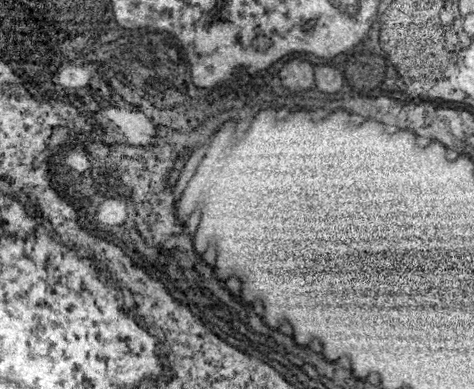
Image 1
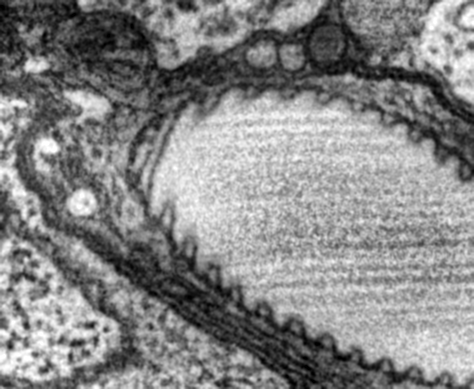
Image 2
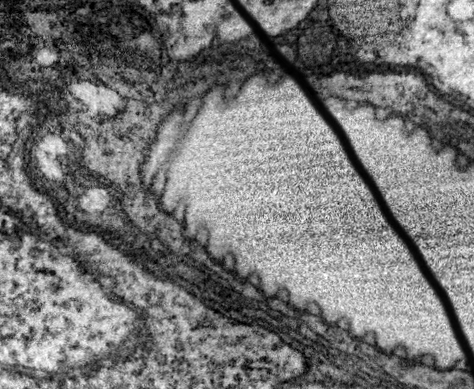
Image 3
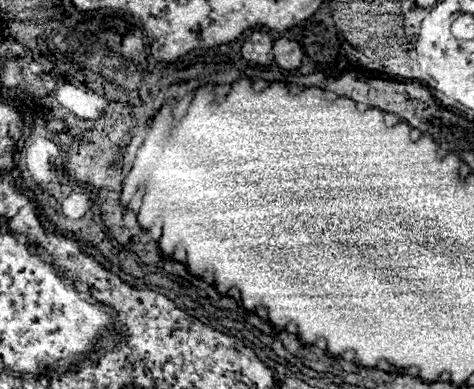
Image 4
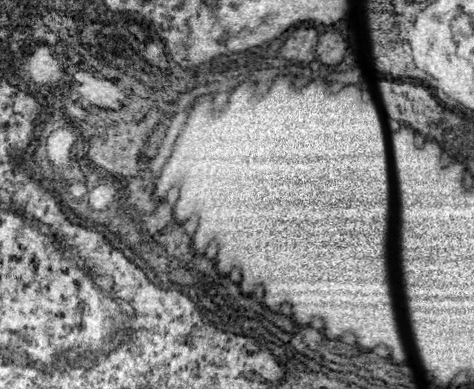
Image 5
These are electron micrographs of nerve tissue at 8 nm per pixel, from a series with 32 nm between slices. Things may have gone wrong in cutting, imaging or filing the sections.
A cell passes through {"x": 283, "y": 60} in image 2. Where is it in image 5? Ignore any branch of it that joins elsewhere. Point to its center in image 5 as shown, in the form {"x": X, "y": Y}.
{"x": 332, "y": 48}

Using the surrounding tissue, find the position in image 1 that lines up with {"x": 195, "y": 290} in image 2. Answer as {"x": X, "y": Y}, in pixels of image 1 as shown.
{"x": 218, "y": 303}

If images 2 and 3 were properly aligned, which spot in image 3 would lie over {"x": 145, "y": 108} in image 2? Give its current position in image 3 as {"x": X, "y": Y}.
{"x": 160, "y": 106}

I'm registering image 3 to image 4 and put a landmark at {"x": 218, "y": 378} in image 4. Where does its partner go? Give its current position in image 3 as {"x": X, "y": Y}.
{"x": 241, "y": 371}

